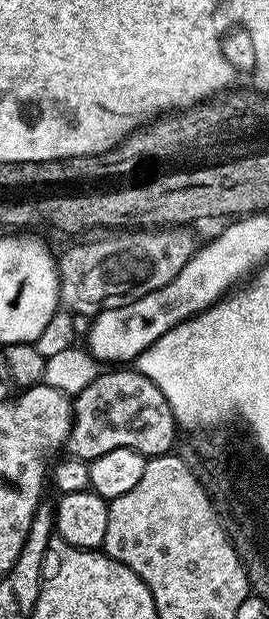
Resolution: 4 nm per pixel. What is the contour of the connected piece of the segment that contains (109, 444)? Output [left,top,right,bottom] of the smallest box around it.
[67,366,179,462]

